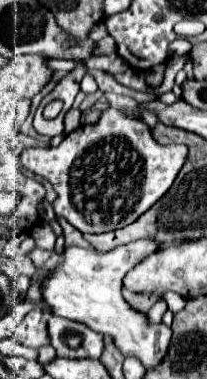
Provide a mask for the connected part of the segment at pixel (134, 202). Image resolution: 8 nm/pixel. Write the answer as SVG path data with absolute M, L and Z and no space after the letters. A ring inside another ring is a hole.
M107 108L97 124L79 126L63 138L59 146L49 148L27 148L21 156L21 162L27 170L47 178L55 192L57 200L53 202L55 214L71 222L83 234L101 234L109 230L119 230L127 224L133 224L141 214L145 214L173 184L177 178L183 160L187 156L187 146L161 146L153 140L151 128L139 118L127 118L117 108Z

